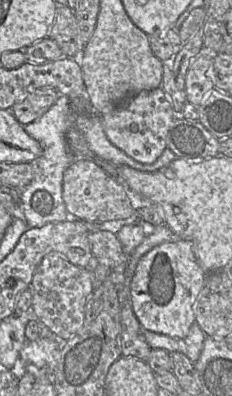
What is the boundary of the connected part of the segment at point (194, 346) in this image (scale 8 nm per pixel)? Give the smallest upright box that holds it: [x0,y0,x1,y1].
[142,323,206,363]

